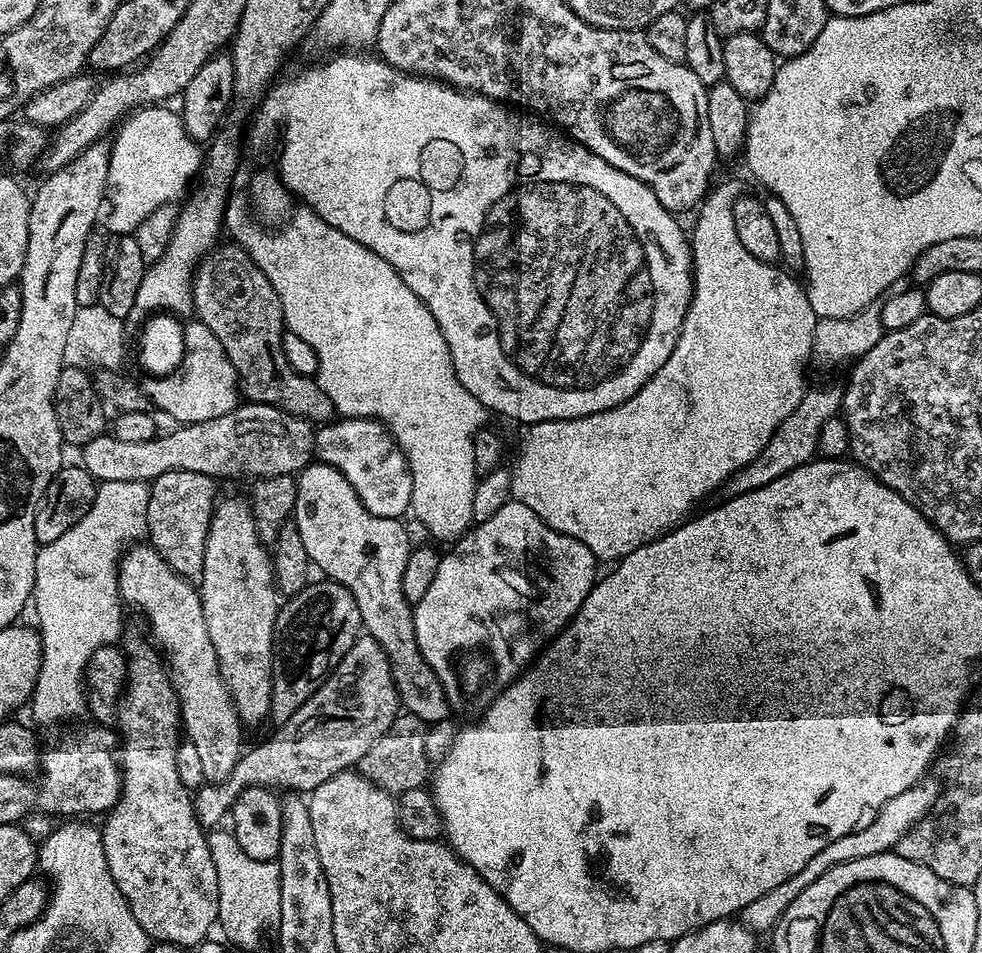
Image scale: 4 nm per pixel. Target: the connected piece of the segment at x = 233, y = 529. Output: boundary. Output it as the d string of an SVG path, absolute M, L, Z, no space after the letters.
M217 499L208 527L204 561L198 577L198 591L206 618L206 631L210 634L210 642L214 644L214 654L218 658L218 670L222 674L241 725L267 721L272 701L272 635L278 611L278 591L273 579L269 549L258 538L251 507L245 501L243 504L240 500Z

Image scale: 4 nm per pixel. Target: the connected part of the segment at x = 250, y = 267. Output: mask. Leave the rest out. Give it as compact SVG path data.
M235 242L227 243L221 243L213 248L196 267L196 274L192 277L192 307L195 319L210 326L214 338L222 342L222 350L226 350L226 358L230 358L236 371L236 378L240 381L241 393L251 403L280 408L286 414L310 421L314 426L329 423L337 415L330 398L326 398L326 394L313 377L295 372L290 362L286 362L286 354L282 354L282 338L286 331L282 302L278 294L274 294L274 286L270 286L270 278L266 278L266 274L258 270L258 266L252 261L247 250Z

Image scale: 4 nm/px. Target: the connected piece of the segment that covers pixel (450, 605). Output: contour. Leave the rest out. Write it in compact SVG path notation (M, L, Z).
M508 499L506 506L502 506L486 522L469 527L468 531L451 545L447 553L441 555L438 562L438 574L434 574L434 583L426 590L422 602L414 605L412 623L410 625L412 634L416 638L416 645L420 651L420 657L428 664L428 668L436 676L436 681L442 686L444 698L448 702L449 709L455 712L483 713L484 709L512 684L517 676L531 665L532 661L544 651L546 645L556 639L558 633L564 631L568 624L578 614L582 602L586 602L586 594L590 594L592 587L598 579L598 561L596 556L578 542L578 538L570 538L561 532L555 532L538 514L534 514L531 504L523 504L521 500Z

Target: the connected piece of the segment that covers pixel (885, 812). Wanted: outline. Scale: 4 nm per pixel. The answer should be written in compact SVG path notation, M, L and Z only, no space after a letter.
M925 778L910 790L898 794L898 798L890 798L890 802L886 802L886 806L882 806L882 810L878 810L878 814L872 817L871 820L861 824L850 834L842 834L842 838L830 842L830 846L818 850L818 854L814 854L814 858L810 858L810 862L806 862L806 866L802 866L802 870L798 870L798 874L786 878L786 882L782 882L782 886L774 886L774 890L766 890L766 894L762 894L762 898L754 898L754 902L750 902L750 906L746 906L739 912L738 919L740 923L746 925L753 934L768 931L768 933L771 933L773 931L771 928L776 923L781 923L790 902L794 902L794 898L798 898L798 894L802 894L802 890L806 890L806 886L818 882L818 878L822 878L822 874L826 874L826 870L834 870L834 866L846 862L858 862L858 858L870 858L874 854L893 851L897 842L923 816L927 816L932 811L938 799L938 788L935 788L930 780Z

